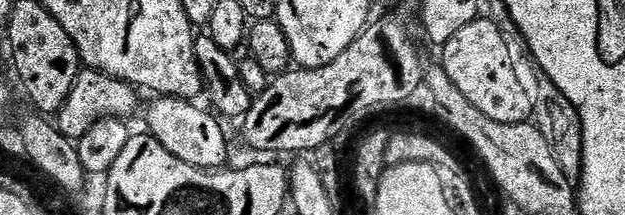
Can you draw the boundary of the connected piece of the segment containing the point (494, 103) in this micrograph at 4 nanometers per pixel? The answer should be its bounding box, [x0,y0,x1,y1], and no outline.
[440,17,531,124]

